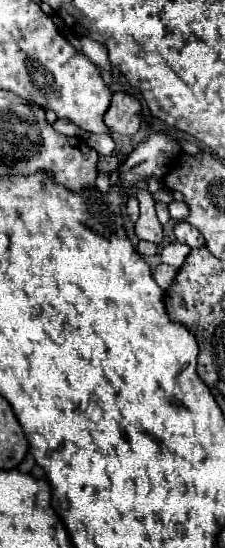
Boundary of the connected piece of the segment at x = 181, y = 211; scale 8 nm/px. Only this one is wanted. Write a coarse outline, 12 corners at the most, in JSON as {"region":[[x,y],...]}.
{"region":[[172,201],[168,205],[170,217],[175,220],[188,216],[185,202]]}

